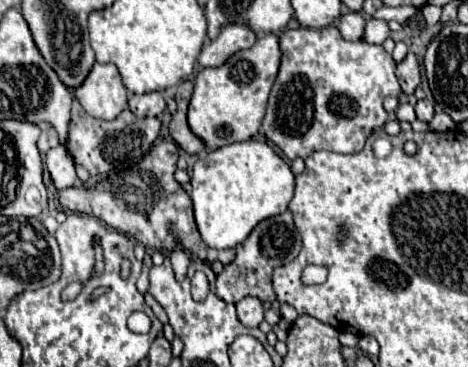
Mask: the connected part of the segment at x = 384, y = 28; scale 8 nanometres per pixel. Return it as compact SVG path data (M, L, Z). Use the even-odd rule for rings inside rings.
M368 20L366 22L366 30L364 30L364 40L370 42L370 44L382 44L386 38L390 36L390 30L388 30L388 24L384 20Z

